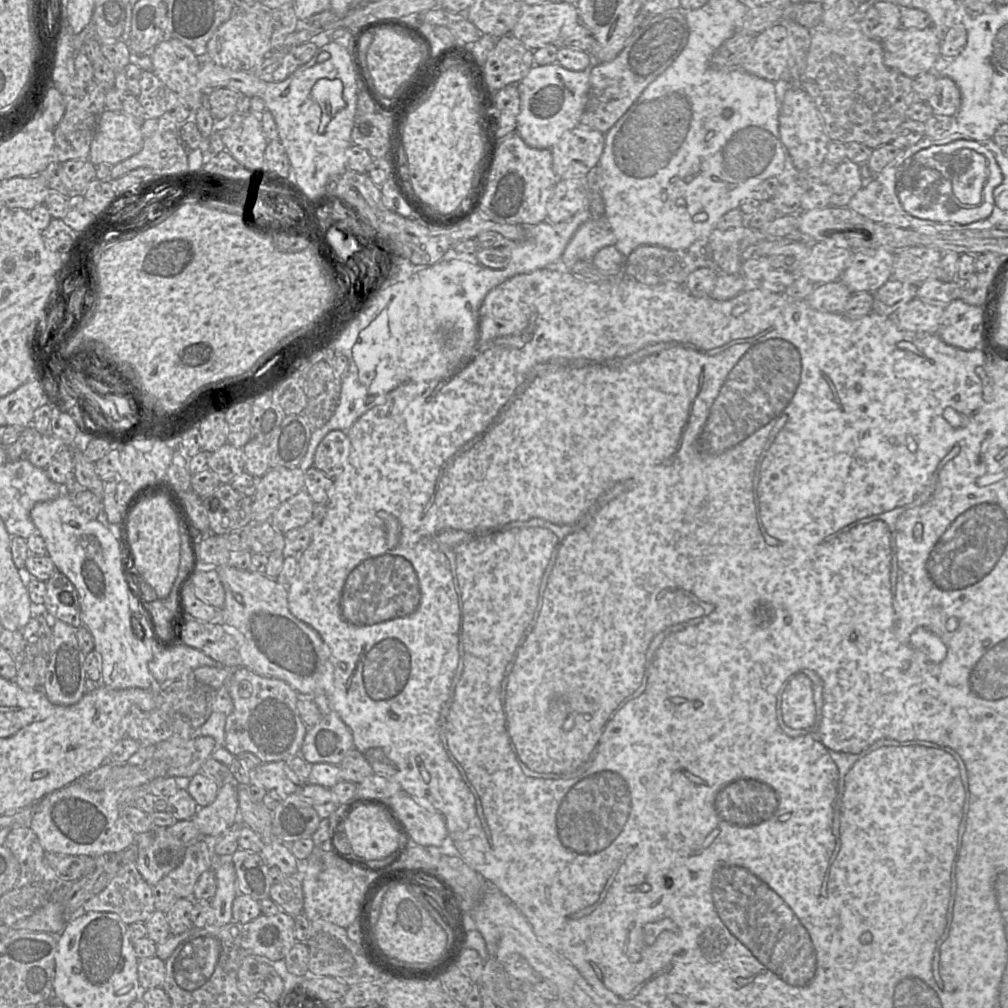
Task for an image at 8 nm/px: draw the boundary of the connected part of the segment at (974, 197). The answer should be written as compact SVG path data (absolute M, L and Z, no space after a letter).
M972 149L954 152L949 160L949 177L944 178L947 192L961 206L976 206L983 199L989 165L987 159Z

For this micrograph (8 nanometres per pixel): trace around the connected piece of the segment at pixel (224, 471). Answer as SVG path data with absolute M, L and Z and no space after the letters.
M225 443L209 455L207 468L218 476L221 483L230 484L236 475L245 471L242 448Z

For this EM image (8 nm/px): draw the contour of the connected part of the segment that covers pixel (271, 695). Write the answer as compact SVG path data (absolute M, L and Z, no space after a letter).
M245 667L235 668L226 688L234 709L225 724L224 747L233 755L249 752L262 763L286 760L298 755L308 731L297 709L298 693L286 682L261 676Z

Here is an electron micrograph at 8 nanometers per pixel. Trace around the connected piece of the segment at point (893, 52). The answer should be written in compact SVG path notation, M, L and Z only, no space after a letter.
M933 26L925 29L904 28L889 35L882 41L885 65L912 79L933 71L933 66L940 56L943 33L938 33Z

